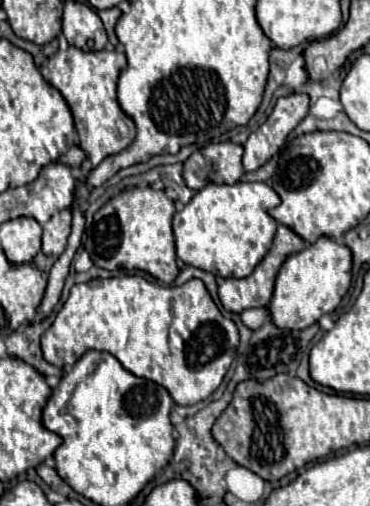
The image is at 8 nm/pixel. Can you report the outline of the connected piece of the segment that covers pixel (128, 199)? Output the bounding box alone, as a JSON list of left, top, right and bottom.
[85,187,179,283]

